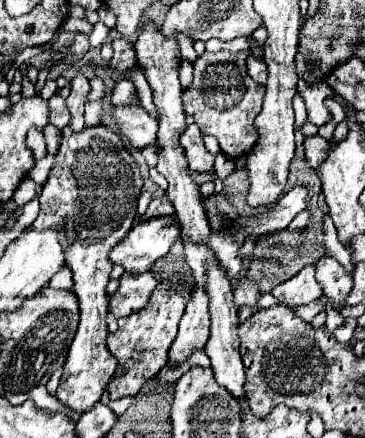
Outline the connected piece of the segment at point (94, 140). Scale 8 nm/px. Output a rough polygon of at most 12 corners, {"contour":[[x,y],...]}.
{"contour":[[107,127],[63,129],[33,229],[75,217],[79,299],[57,399],[83,415],[115,375],[107,251],[141,175]]}

